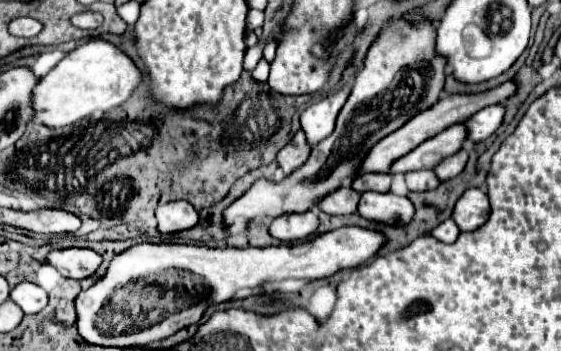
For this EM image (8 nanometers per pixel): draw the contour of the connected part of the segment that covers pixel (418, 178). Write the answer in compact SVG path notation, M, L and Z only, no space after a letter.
M410 171L406 175L406 185L408 191L430 191L436 189L440 185L440 181L436 179L434 171Z

